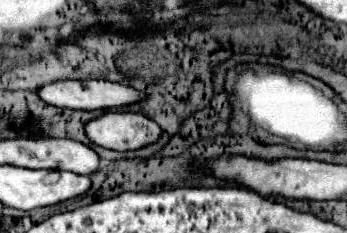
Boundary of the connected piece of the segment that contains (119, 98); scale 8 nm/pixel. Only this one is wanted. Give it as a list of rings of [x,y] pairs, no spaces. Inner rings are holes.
[[[105,80],[51,82],[39,88],[37,94],[43,96],[47,104],[73,108],[73,110],[113,110],[121,106],[139,104],[147,98],[145,92],[133,86],[113,84]]]

